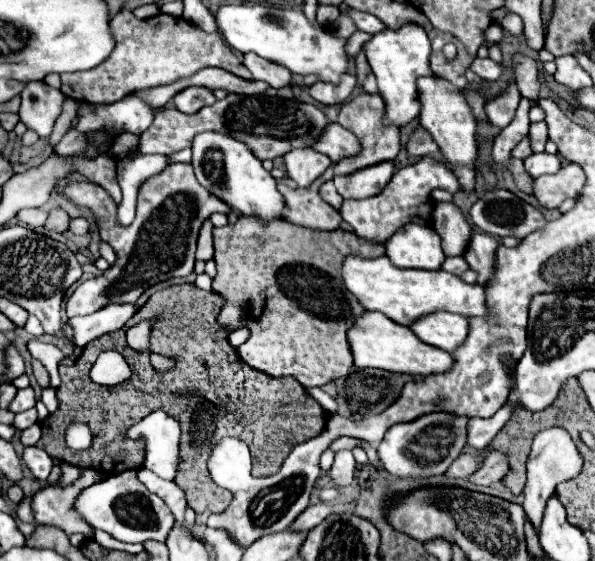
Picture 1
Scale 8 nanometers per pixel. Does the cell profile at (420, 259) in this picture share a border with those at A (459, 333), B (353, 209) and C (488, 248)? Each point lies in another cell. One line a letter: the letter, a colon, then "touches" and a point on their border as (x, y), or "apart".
A: apart
B: touches (403, 226)
C: apart

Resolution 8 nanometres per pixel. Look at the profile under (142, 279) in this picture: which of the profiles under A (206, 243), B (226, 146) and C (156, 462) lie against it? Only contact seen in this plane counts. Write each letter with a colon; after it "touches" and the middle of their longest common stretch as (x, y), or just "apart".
A: touches (197, 238)
B: touches (208, 189)
C: apart

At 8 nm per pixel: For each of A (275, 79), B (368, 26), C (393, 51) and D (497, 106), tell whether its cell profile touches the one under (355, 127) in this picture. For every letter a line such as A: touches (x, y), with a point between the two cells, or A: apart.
A: apart
B: apart
C: touches (383, 113)
D: apart

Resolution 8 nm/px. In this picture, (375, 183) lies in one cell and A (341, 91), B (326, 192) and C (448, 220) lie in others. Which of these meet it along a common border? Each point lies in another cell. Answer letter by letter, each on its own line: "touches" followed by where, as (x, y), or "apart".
A: apart
B: touches (337, 190)
C: apart

